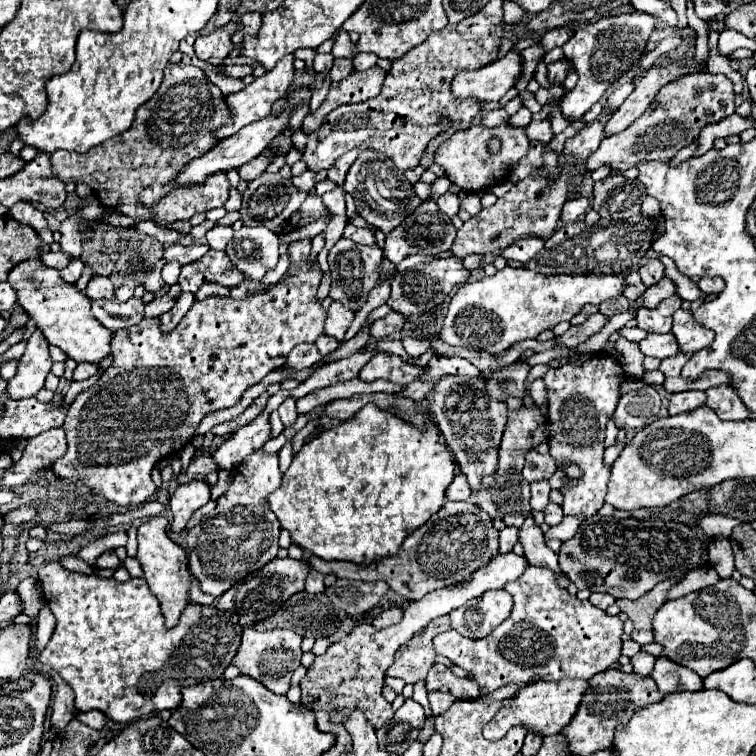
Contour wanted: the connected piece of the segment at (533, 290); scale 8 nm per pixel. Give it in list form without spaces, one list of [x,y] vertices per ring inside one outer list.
[[[503,268],[493,278],[483,278],[479,282],[465,284],[457,290],[457,294],[451,298],[443,330],[439,332],[439,338],[451,346],[467,346],[471,350],[485,350],[489,354],[501,354],[513,344],[521,340],[535,338],[539,332],[549,330],[557,326],[563,320],[571,320],[575,314],[581,312],[585,304],[601,304],[603,300],[613,300],[621,296],[625,288],[625,276],[545,276],[531,270],[515,270],[515,268]]]

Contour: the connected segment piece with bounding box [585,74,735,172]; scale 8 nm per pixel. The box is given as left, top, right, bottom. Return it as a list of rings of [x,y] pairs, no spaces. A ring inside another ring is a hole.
[[[723,74],[687,76],[679,84],[667,84],[663,96],[659,94],[655,104],[623,132],[607,136],[601,146],[585,160],[585,170],[593,172],[599,166],[611,166],[615,172],[623,172],[639,162],[659,160],[669,162],[681,148],[693,144],[707,124],[715,124],[735,112],[733,84]]]

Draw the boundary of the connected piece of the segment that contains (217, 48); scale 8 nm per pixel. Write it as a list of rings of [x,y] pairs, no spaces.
[[[229,22],[223,28],[207,34],[207,36],[197,36],[197,40],[195,40],[195,54],[197,54],[197,58],[201,58],[205,62],[211,62],[215,66],[221,66],[223,60],[233,50],[231,36],[237,30],[239,30],[239,24],[237,22]]]

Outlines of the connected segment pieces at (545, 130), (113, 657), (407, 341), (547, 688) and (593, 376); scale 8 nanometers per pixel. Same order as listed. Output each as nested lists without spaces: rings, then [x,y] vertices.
[[[533,120],[527,128],[525,134],[529,140],[539,140],[539,142],[549,142],[553,138],[551,122],[549,120]]]
[[[49,562],[39,568],[45,598],[55,614],[55,632],[39,656],[39,662],[53,666],[59,676],[75,692],[75,708],[79,712],[99,710],[113,722],[133,722],[159,710],[173,710],[181,704],[181,688],[199,682],[221,678],[223,670],[237,654],[241,626],[231,612],[219,612],[211,606],[189,604],[183,610],[177,628],[167,630],[158,600],[152,595],[145,578],[117,582],[115,578],[83,576],[61,568],[59,562]]]
[[[404,337],[402,339],[402,344],[405,348],[405,351],[409,356],[419,356],[419,354],[423,354],[427,348],[430,348],[431,342],[427,339],[416,339],[411,337]]]
[[[569,678],[559,682],[535,682],[531,686],[525,686],[517,696],[511,698],[513,704],[501,708],[497,716],[483,728],[483,736],[491,742],[501,740],[509,732],[509,728],[515,724],[523,724],[525,728],[535,730],[541,736],[559,734],[575,716],[587,688],[589,688],[589,680],[581,680],[581,678],[573,678],[573,680]]]
[[[593,354],[589,360],[581,364],[565,364],[557,370],[549,370],[545,374],[545,388],[549,396],[549,414],[547,414],[547,428],[549,428],[549,446],[551,456],[557,460],[559,470],[563,470],[561,462],[571,460],[583,470],[583,480],[575,482],[573,486],[563,488],[563,512],[565,516],[593,516],[603,506],[603,498],[607,494],[607,480],[609,468],[603,464],[605,452],[605,424],[615,412],[615,404],[619,402],[619,386],[625,382],[625,372],[617,358],[609,354]]]

